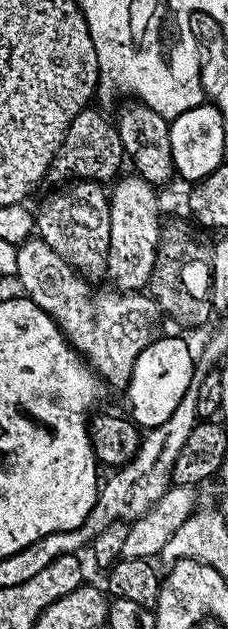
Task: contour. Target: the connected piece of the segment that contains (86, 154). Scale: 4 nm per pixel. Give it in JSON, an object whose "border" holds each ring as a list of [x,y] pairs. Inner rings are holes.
{"border":[[[88,105],[83,108],[81,113],[77,113],[77,117],[73,117],[73,121],[53,157],[46,178],[55,182],[55,185],[66,185],[72,181],[107,185],[124,170],[122,167],[123,163],[125,164],[125,156],[118,126],[112,120],[110,123],[101,112],[94,111],[93,108],[94,106]]]}

